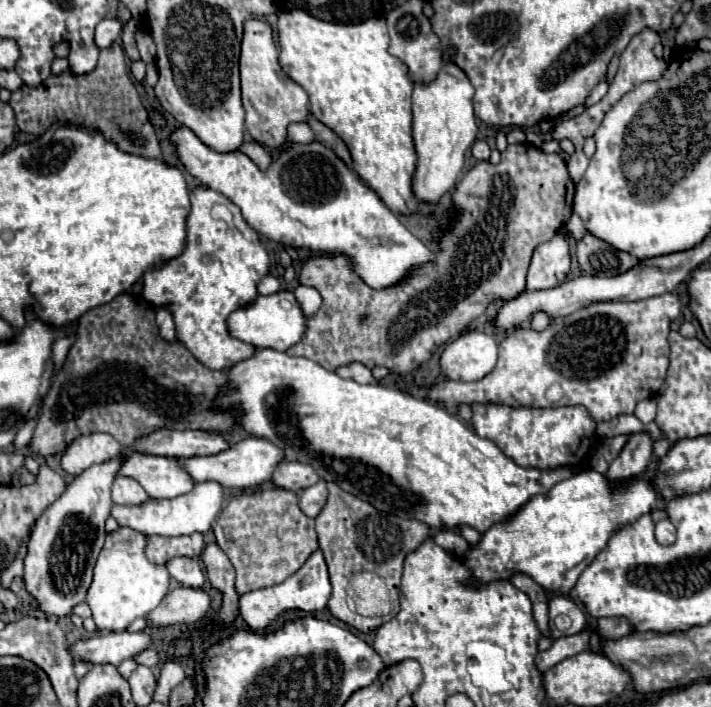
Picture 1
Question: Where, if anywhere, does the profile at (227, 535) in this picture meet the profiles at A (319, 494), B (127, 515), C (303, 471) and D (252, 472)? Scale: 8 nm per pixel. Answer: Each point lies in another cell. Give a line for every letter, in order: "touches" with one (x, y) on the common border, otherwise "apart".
A: touches (301, 509)
B: touches (218, 514)
C: touches (285, 488)
D: touches (256, 488)

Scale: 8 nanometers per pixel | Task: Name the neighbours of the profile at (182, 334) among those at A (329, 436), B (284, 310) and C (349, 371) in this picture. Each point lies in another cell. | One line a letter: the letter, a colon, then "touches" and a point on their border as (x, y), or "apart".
A: touches (242, 360)
B: touches (234, 336)
C: apart

